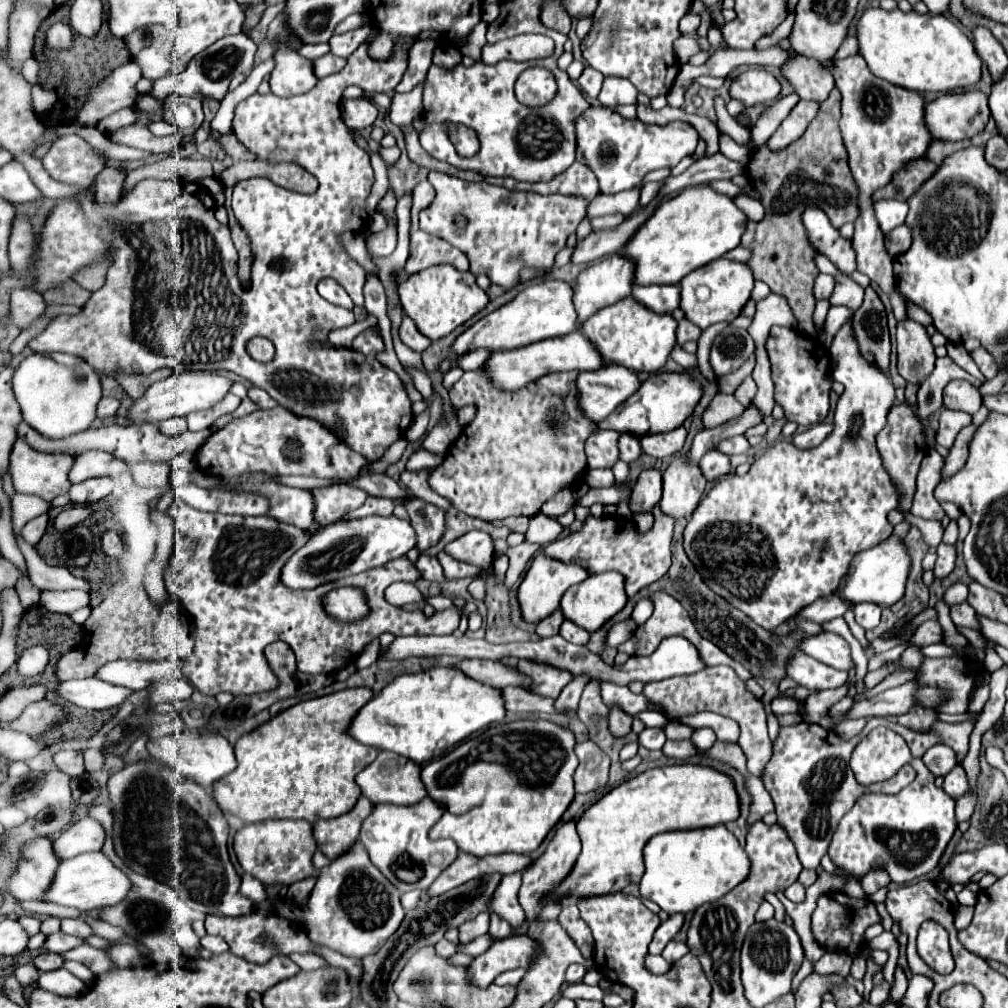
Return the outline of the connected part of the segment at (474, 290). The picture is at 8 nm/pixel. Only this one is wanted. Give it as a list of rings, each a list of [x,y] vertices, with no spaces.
[[[440,263],[438,267],[426,267],[426,271],[410,275],[398,285],[398,295],[406,315],[412,317],[418,331],[432,341],[446,337],[458,325],[466,323],[472,315],[484,309],[490,301],[486,291],[476,285],[476,277],[470,271],[458,271],[456,267],[444,263]]]

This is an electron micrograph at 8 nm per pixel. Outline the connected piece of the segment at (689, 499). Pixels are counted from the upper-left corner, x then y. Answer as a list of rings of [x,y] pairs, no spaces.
[[[676,457],[666,469],[664,469],[664,493],[660,499],[660,509],[664,515],[670,515],[672,519],[690,517],[700,503],[704,489],[706,489],[706,477],[700,473],[698,465],[686,463],[684,457]]]

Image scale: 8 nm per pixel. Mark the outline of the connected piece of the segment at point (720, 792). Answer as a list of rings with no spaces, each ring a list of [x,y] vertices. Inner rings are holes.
[[[672,765],[672,767],[658,767],[648,769],[634,779],[614,787],[610,793],[606,793],[598,803],[588,807],[582,817],[576,823],[578,835],[582,839],[582,853],[578,861],[574,863],[570,875],[562,879],[562,883],[556,883],[550,893],[544,897],[548,901],[560,901],[570,903],[576,899],[586,897],[598,897],[598,895],[610,895],[618,893],[624,887],[628,887],[632,881],[638,883],[644,875],[644,861],[642,861],[642,849],[646,841],[658,833],[664,831],[678,831],[678,829],[700,829],[710,825],[720,825],[738,819],[738,795],[734,789],[734,783],[730,777],[702,765]]]

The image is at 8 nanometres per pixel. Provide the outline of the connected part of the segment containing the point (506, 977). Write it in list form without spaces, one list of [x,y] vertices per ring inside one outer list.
[[[512,969],[512,971],[506,971],[502,975],[498,975],[494,979],[496,985],[516,985],[522,981],[522,975],[526,975],[526,969]]]

